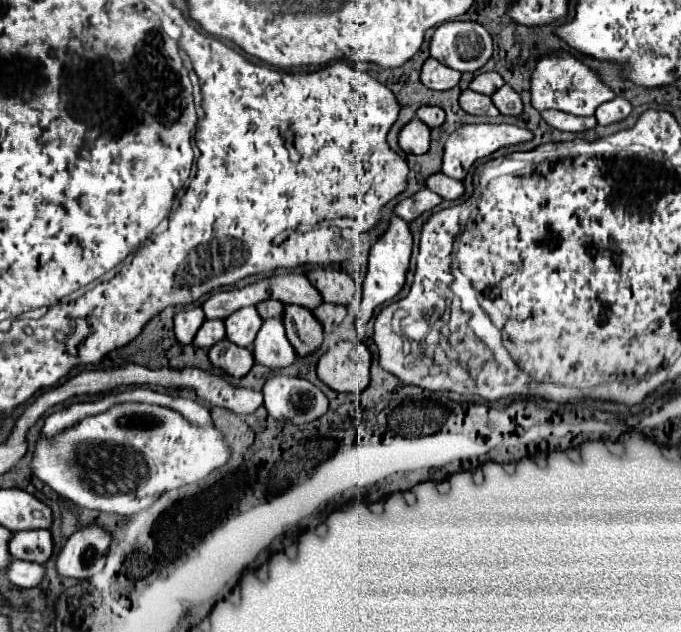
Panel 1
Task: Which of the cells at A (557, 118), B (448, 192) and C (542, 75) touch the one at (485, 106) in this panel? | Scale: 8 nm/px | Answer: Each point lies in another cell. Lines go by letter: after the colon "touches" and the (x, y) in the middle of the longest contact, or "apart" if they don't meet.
A: apart
B: apart
C: apart

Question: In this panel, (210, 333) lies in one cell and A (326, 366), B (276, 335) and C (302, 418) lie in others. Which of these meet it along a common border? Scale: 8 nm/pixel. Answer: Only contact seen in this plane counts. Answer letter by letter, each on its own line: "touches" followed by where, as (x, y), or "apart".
A: apart
B: apart
C: apart

